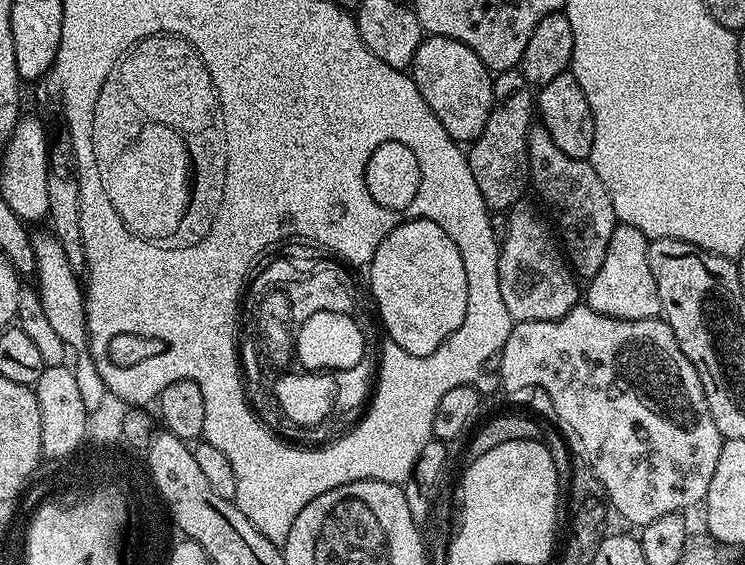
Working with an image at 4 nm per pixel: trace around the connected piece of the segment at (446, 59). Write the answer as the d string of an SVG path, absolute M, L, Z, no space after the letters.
M425 35L412 59L410 75L452 140L471 142L482 134L492 109L493 73L470 46L454 38Z

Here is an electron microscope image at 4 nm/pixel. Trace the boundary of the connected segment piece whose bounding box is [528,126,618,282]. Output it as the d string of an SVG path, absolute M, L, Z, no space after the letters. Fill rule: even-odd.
M534 126L528 132L528 178L531 191L540 195L541 202L552 211L552 216L556 219L554 228L562 241L562 251L573 273L581 281L592 280L606 258L606 246L610 246L610 234L614 234L618 221L610 194L602 178L594 170L591 159L579 160L570 158L570 154L562 154L562 150L554 146L554 138L550 138L545 128Z

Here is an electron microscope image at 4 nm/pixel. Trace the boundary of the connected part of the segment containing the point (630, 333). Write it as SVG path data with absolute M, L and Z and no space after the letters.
M577 306L557 320L521 320L513 323L512 332L498 353L499 360L500 380L506 391L520 392L523 388L539 390L551 402L554 416L580 439L580 444L588 455L587 467L592 469L598 482L602 482L608 495L607 503L616 507L616 512L622 519L629 520L635 526L643 526L667 516L670 512L680 512L691 504L699 505L703 501L704 495L710 490L710 478L714 478L714 466L718 466L722 437L718 426L714 426L714 418L708 409L698 370L694 370L690 358L682 354L682 346L678 346L678 338L667 320L619 320L613 316L598 314L593 308Z

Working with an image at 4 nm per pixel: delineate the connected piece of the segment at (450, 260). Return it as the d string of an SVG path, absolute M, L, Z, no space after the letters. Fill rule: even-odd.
M414 222L390 232L376 252L376 261L366 271L366 284L372 290L379 323L384 323L388 331L387 339L400 344L407 352L426 354L440 345L437 330L448 332L460 326L462 313L458 310L443 312L443 300L454 296L458 297L458 302L466 302L462 262L452 242L442 232L436 232L434 224ZM404 311L408 311L405 316Z

